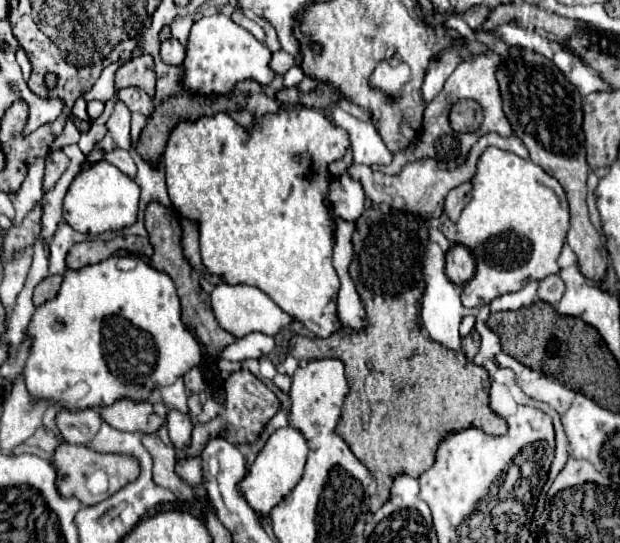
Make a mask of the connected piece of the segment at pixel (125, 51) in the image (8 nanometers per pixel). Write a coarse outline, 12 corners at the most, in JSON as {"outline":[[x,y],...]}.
{"outline":[[141,36],[117,44],[102,61],[107,66],[119,60],[130,58],[138,46]]}

